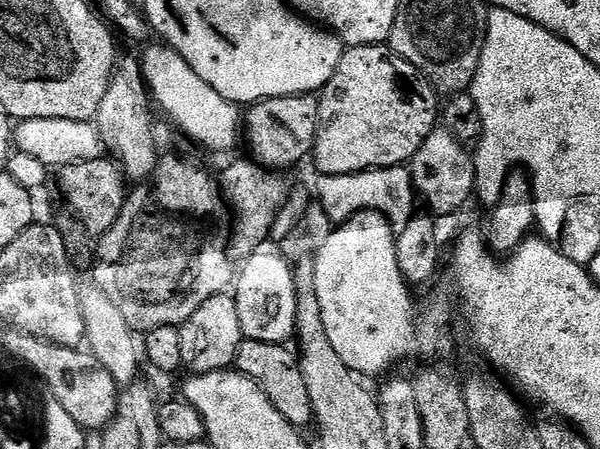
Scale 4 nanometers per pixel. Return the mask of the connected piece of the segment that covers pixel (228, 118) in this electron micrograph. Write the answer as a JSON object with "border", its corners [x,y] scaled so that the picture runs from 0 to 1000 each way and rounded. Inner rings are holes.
{"border":[[[268,102],[250,107],[243,127],[235,127],[237,167],[255,229],[312,303],[325,312],[337,330],[350,339],[377,339],[400,312],[400,241],[398,234],[377,223],[307,129],[292,107]],[[398,249],[398,258],[397,258]]]}

